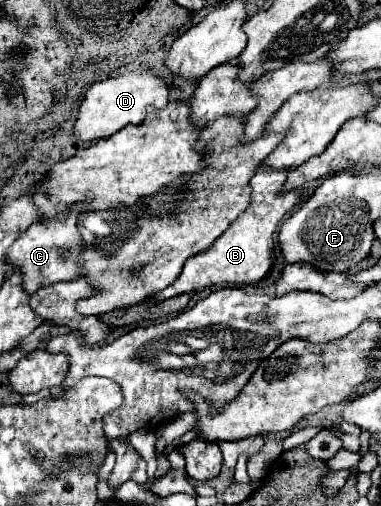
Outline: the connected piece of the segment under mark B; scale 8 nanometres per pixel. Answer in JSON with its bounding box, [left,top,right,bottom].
[148,167,300,301]

